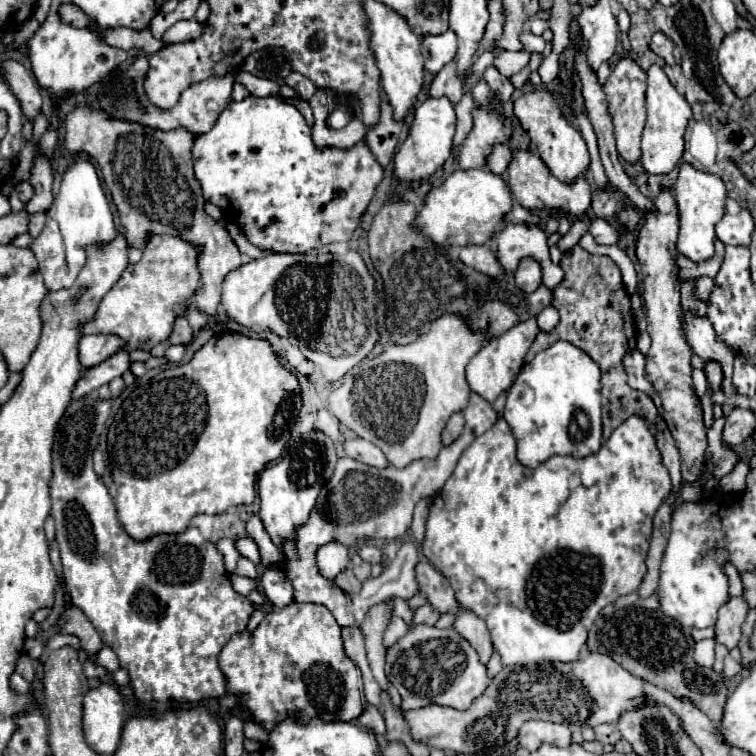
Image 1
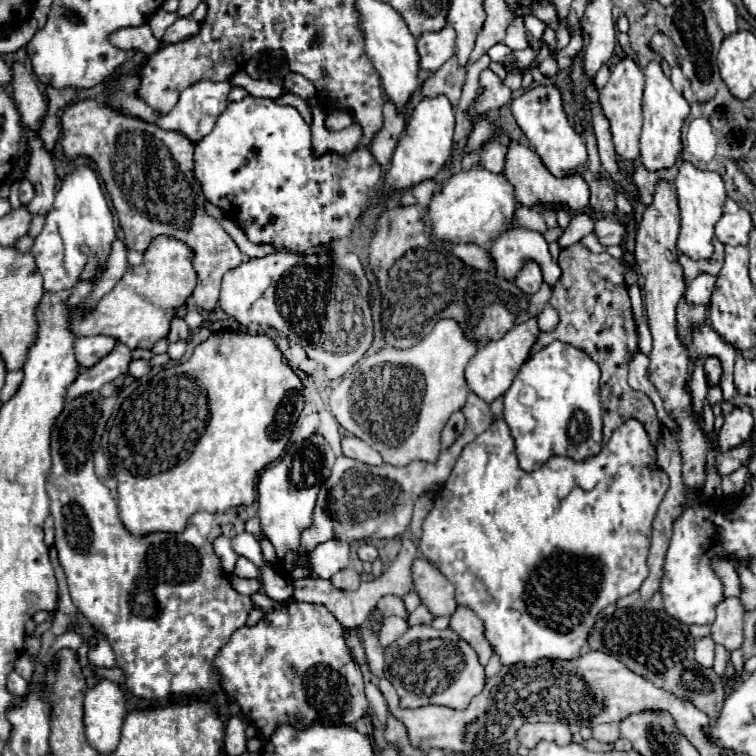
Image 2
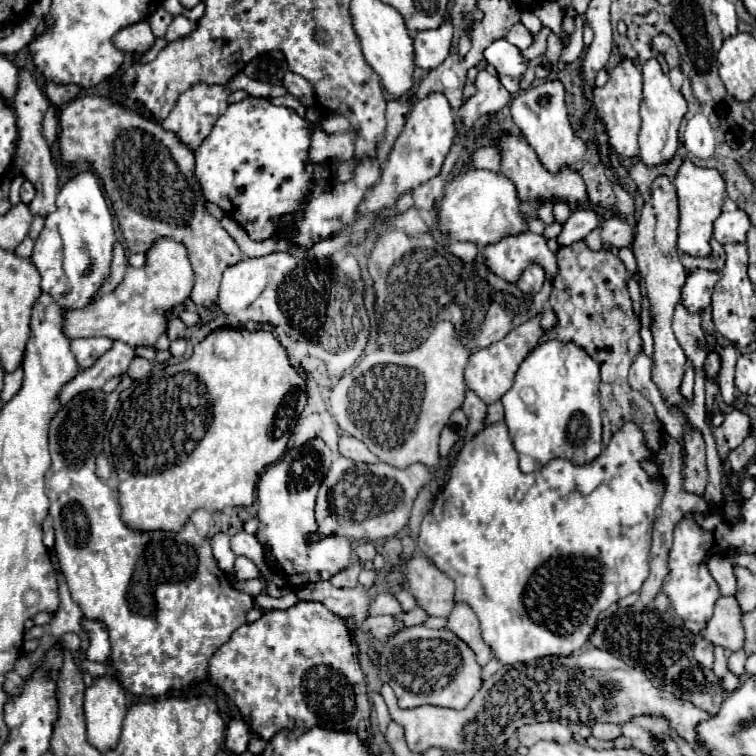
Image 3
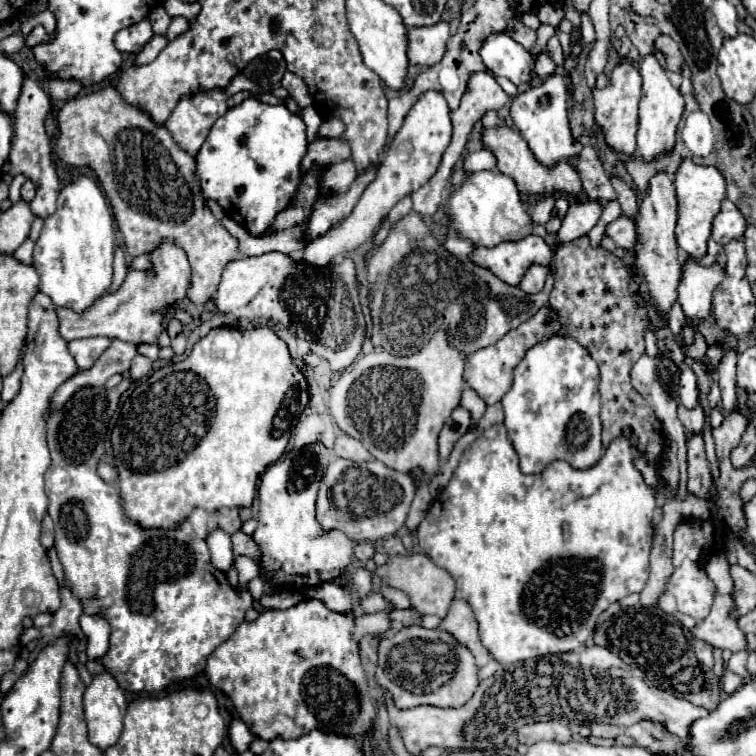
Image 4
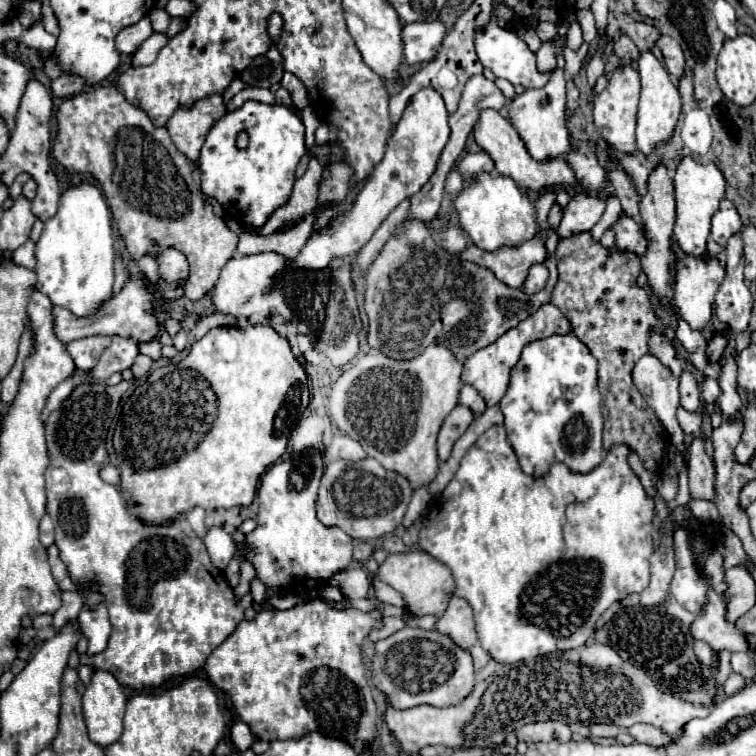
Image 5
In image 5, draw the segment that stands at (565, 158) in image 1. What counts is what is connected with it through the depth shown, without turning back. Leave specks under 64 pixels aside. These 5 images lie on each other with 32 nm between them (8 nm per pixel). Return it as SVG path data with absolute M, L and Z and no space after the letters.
M556 68L544 88L530 88L510 102L510 122L518 130L520 138L526 142L528 152L534 160L552 160L568 154L570 132L566 128L566 80L564 72Z

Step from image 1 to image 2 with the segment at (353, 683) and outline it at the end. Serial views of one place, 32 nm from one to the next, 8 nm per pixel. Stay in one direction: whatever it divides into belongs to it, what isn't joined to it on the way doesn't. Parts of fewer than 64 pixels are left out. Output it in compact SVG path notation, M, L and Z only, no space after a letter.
M292 602L280 610L268 612L254 628L244 626L236 630L228 644L222 646L214 666L222 678L224 692L240 704L248 722L266 738L284 722L298 728L306 728L316 720L324 724L354 724L368 712L362 672L346 648L344 628L322 604Z

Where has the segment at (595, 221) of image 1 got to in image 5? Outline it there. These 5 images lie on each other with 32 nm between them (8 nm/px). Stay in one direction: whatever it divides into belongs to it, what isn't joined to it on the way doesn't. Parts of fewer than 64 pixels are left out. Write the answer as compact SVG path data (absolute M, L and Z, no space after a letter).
M620 216L612 226L614 230L614 238L616 238L616 246L620 250L632 250L632 252L644 252L646 248L646 238L642 234L642 228L636 220L628 218L628 216Z

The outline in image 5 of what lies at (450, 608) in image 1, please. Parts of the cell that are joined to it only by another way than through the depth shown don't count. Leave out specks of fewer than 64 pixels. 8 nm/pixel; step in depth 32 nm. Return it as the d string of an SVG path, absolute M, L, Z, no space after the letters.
M404 552L404 554L390 554L386 562L378 568L378 578L398 590L412 614L444 614L448 600L454 594L454 580L450 570L428 556L426 552Z

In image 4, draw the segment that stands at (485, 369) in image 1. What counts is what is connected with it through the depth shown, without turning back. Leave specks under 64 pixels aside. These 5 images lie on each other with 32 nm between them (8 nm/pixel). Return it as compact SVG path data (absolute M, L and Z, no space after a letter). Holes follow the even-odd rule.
M542 308L538 314L534 314L530 320L522 322L516 330L510 330L502 340L498 340L496 344L476 350L472 356L468 356L466 360L466 368L464 368L464 382L476 390L476 394L490 406L496 404L512 386L512 372L516 368L516 364L524 358L524 352L528 348L532 348L532 344L536 344L538 340L550 336L550 334L558 334L562 332L562 324L556 316L556 312L552 308ZM552 318L550 324L546 324L546 320Z

